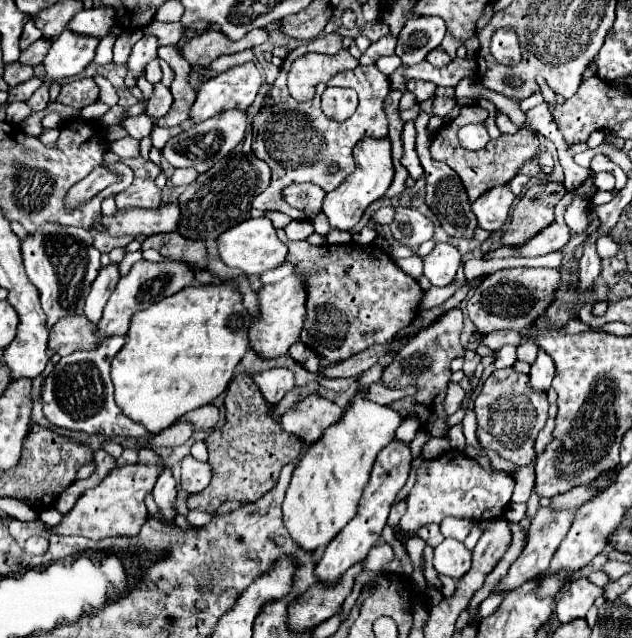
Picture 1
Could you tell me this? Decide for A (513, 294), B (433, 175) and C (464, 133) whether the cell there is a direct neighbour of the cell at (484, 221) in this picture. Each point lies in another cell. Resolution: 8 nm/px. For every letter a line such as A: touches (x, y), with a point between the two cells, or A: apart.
A: apart
B: touches (474, 214)
C: apart

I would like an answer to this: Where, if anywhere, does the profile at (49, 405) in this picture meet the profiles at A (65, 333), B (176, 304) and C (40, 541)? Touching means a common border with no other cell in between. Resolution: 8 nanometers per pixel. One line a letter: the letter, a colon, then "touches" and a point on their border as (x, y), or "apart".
A: touches (77, 350)
B: touches (113, 393)
C: apart

